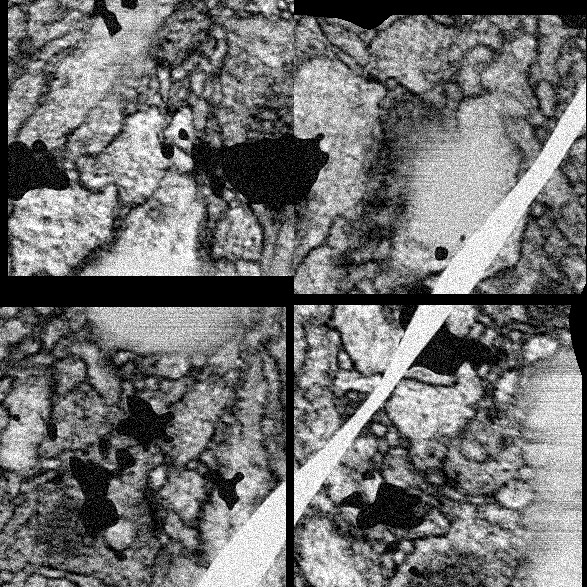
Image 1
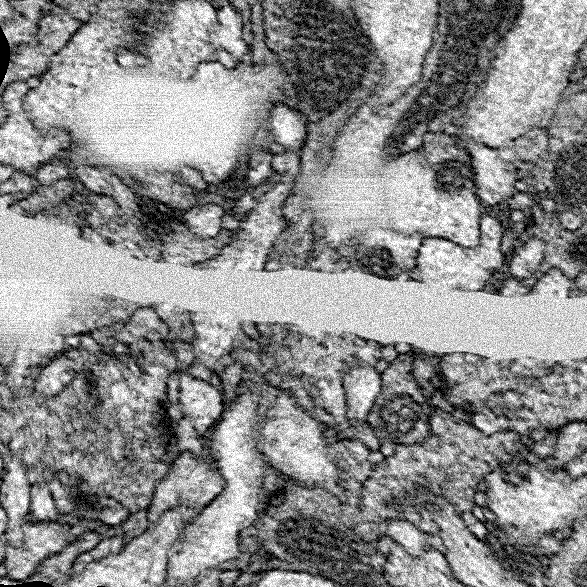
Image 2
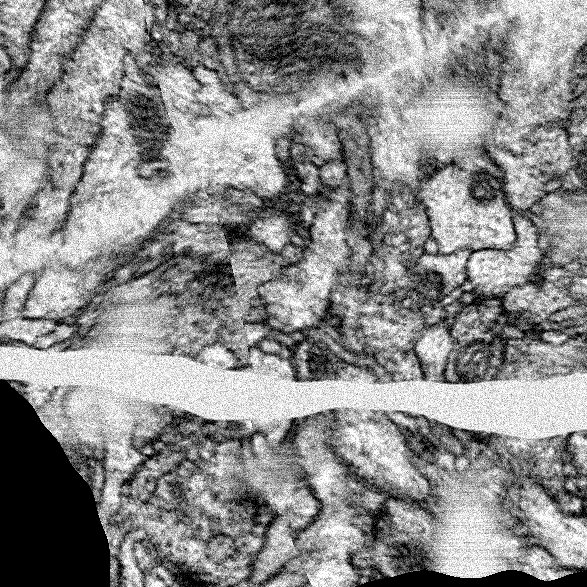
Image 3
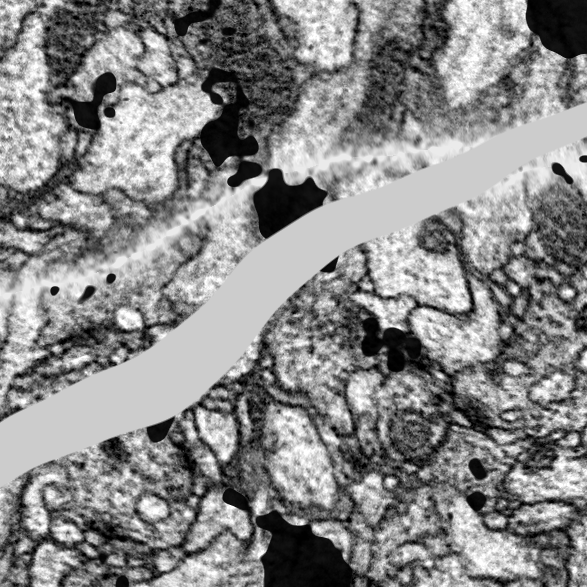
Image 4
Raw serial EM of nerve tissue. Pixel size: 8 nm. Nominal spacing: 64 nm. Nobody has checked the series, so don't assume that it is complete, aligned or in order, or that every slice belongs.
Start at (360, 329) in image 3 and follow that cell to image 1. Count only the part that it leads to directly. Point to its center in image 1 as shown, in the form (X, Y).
(319, 441)

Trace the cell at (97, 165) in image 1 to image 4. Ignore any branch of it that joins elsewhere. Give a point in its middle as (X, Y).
(113, 61)

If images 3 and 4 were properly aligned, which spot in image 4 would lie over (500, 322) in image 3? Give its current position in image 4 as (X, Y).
(446, 401)

